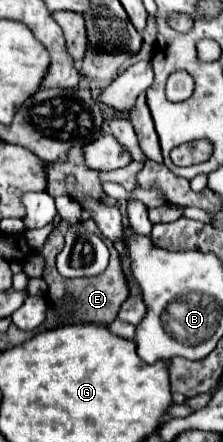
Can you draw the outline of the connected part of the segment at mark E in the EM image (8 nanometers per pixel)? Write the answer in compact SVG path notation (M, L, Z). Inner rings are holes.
M65 223L53 231L45 243L45 247L41 249L41 255L45 257L45 283L49 285L47 289L47 299L51 303L61 303L63 297L71 297L73 303L69 303L69 311L71 311L71 317L75 321L93 321L93 323L101 323L101 325L109 325L117 319L117 313L119 313L119 307L121 303L129 297L129 287L127 287L127 279L123 275L123 269L121 269L121 261L119 261L119 255L115 251L115 247L111 245L109 251L111 251L111 261L109 261L109 267L107 271L103 271L101 275L97 277L83 277L83 279L65 279L57 273L57 267L55 267L55 257L59 255L59 251L63 249L63 235L65 235Z

